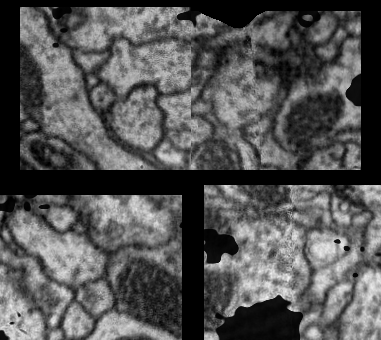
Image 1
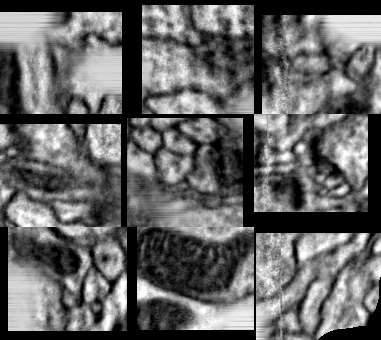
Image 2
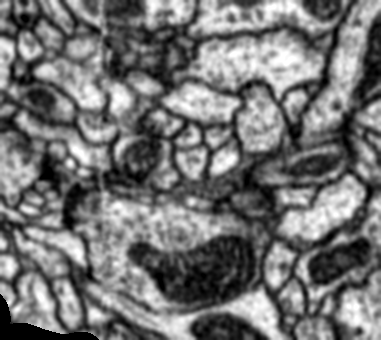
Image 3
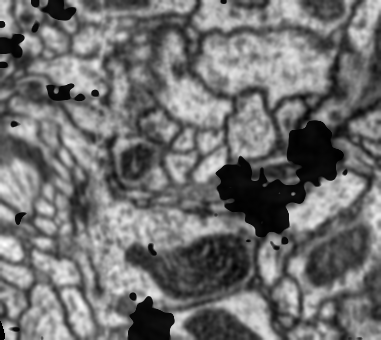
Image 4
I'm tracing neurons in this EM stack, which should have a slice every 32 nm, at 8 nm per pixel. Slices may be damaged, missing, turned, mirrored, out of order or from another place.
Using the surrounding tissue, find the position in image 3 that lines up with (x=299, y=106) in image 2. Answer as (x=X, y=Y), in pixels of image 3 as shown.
(x=90, y=89)

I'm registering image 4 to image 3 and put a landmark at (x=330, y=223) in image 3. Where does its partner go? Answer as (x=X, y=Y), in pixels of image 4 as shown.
(x=326, y=212)

